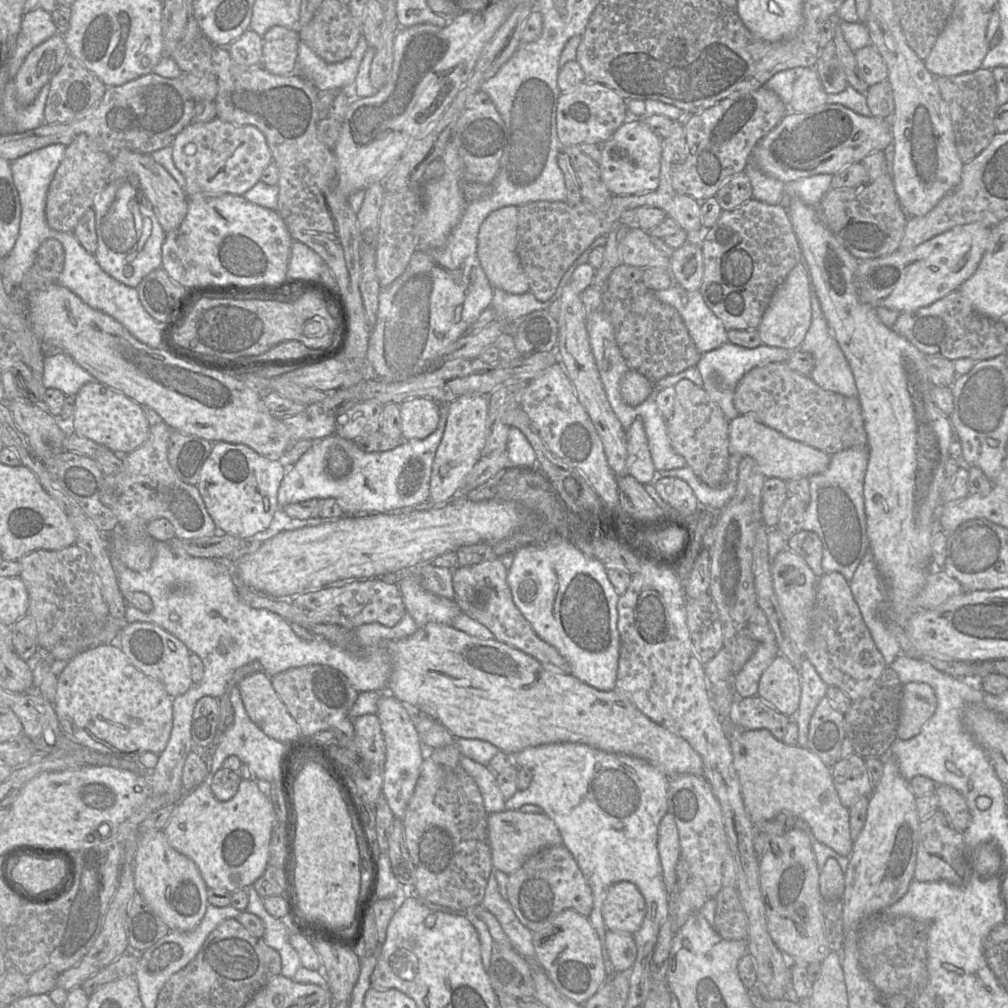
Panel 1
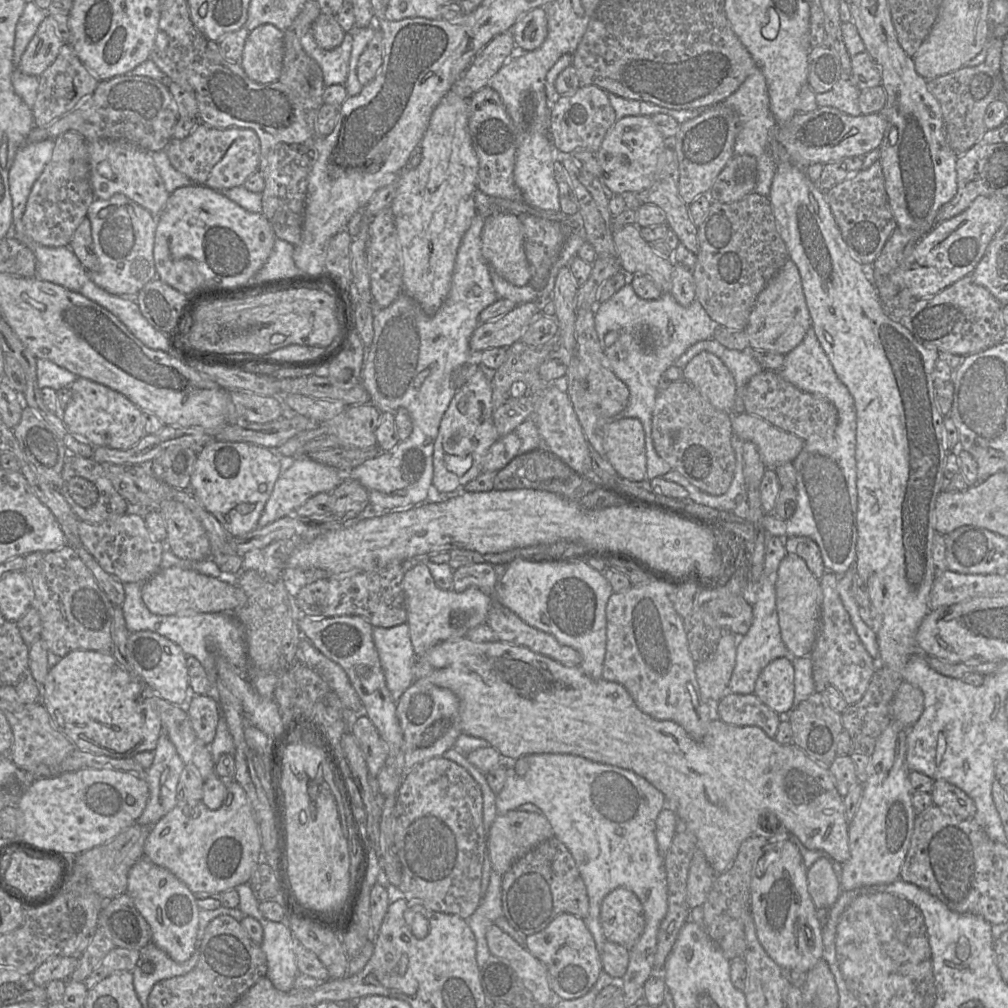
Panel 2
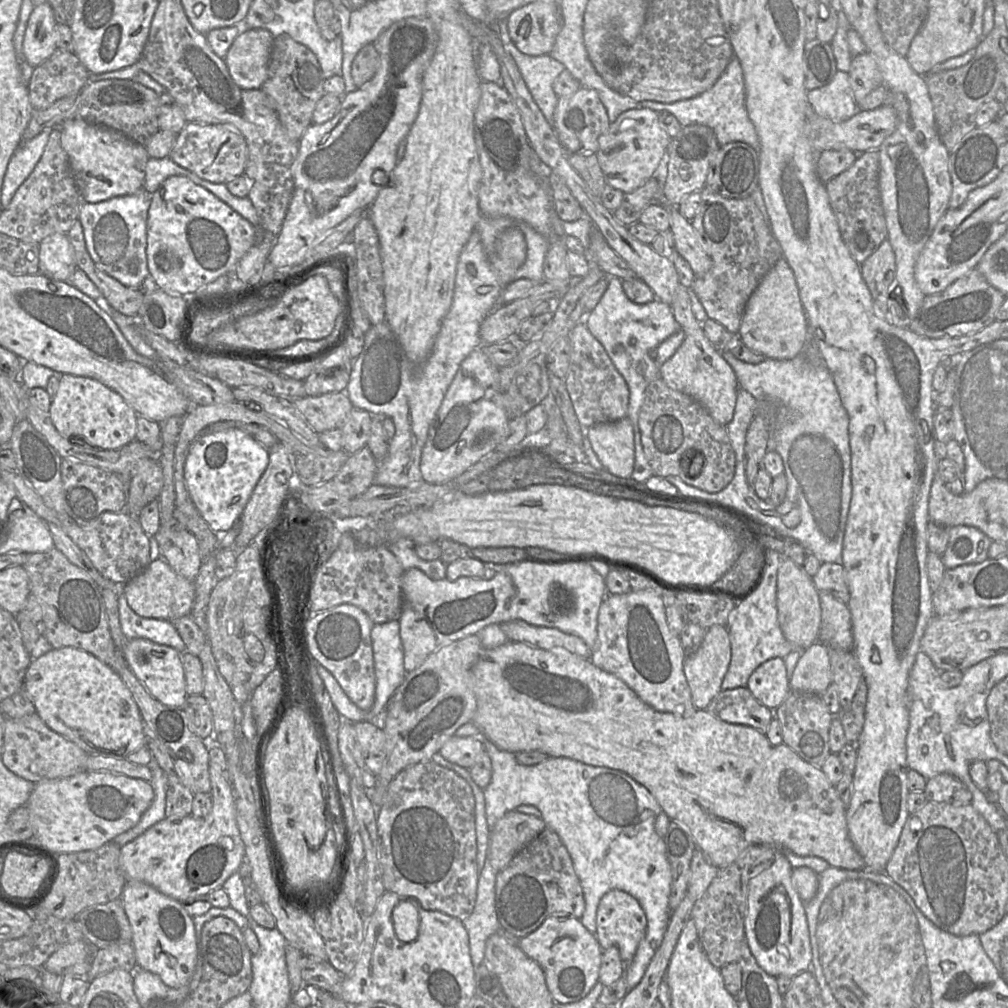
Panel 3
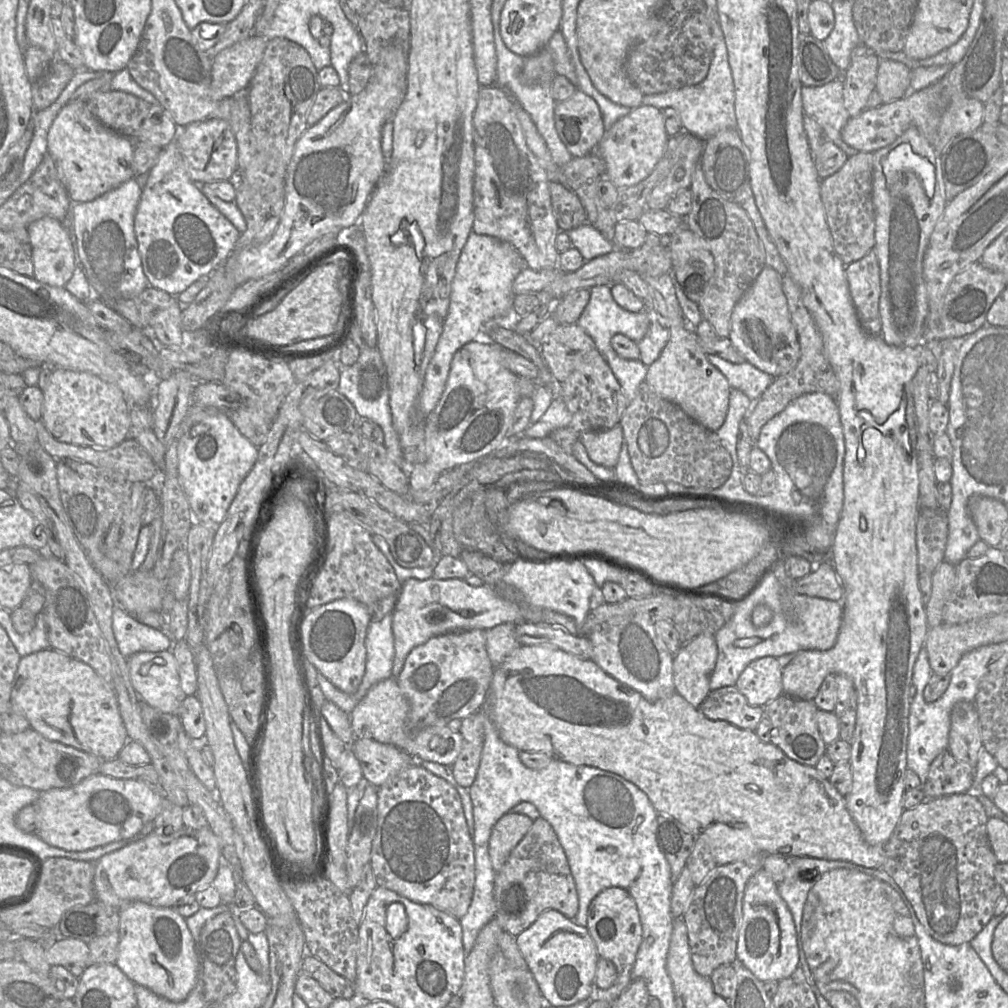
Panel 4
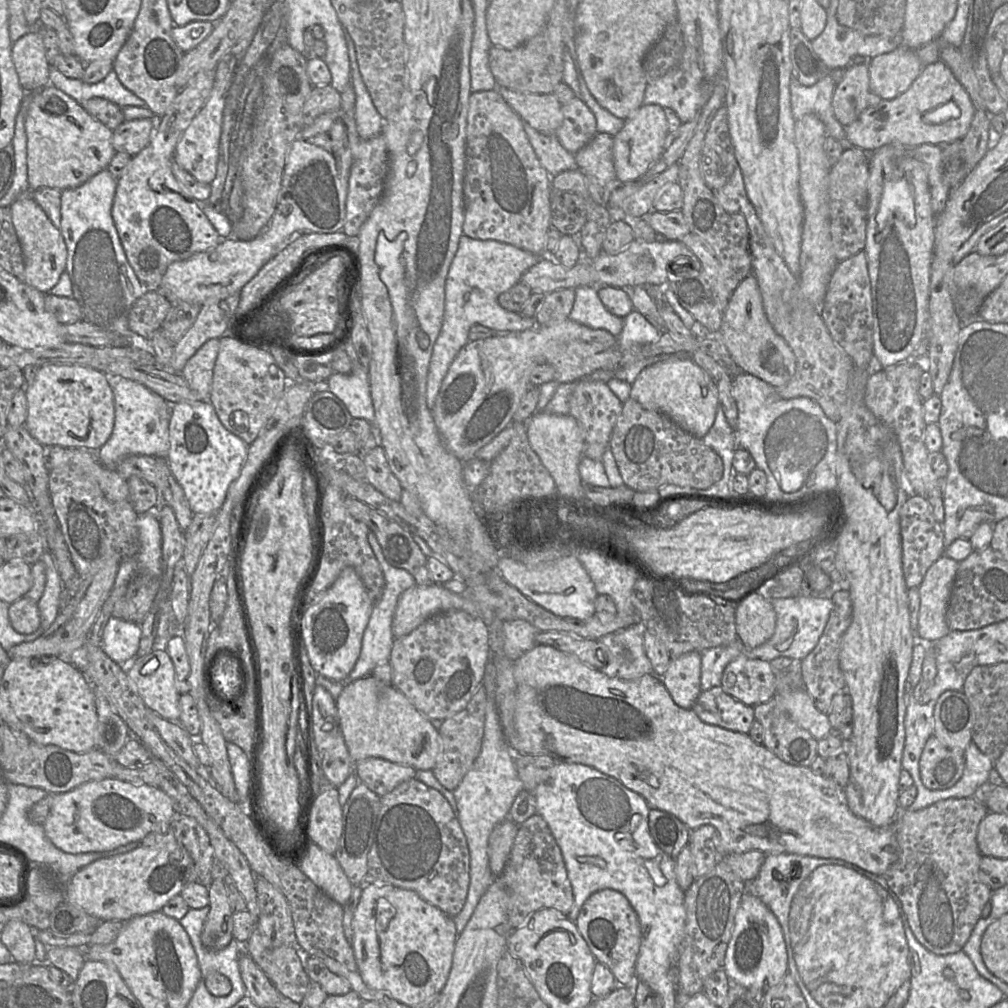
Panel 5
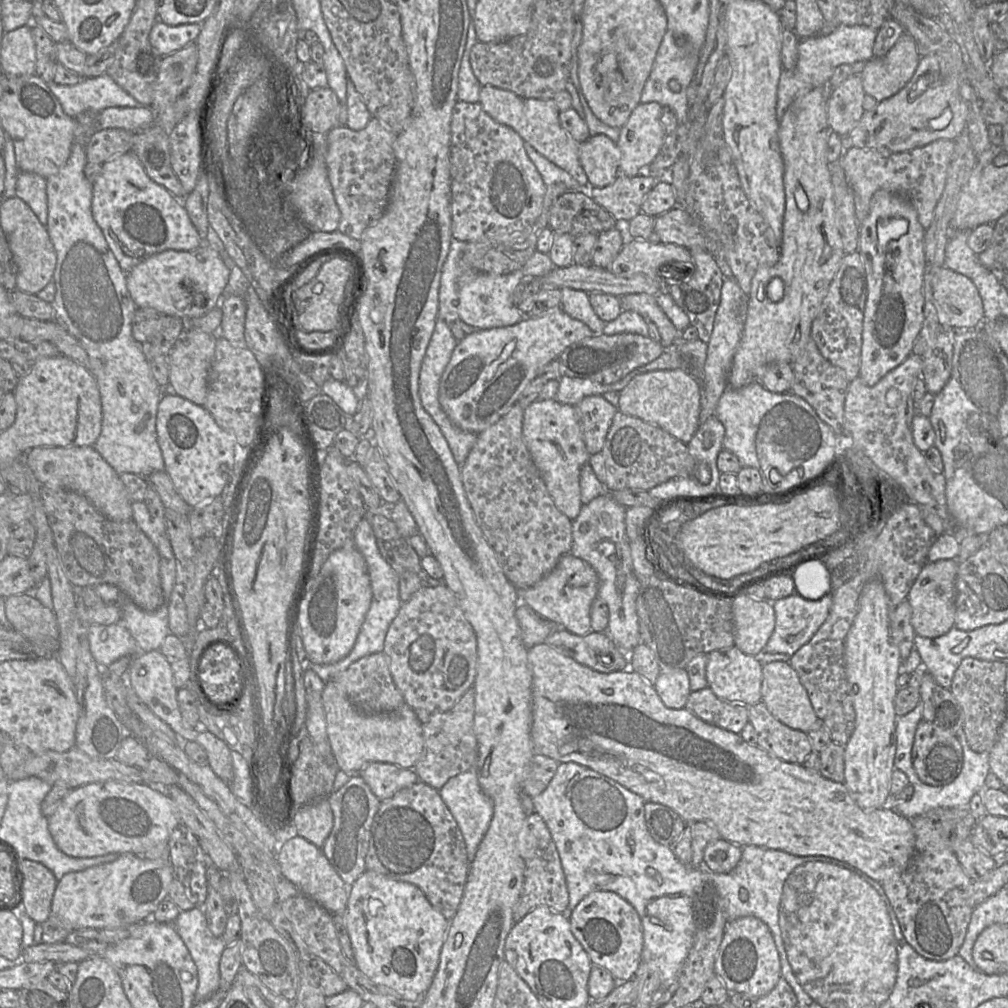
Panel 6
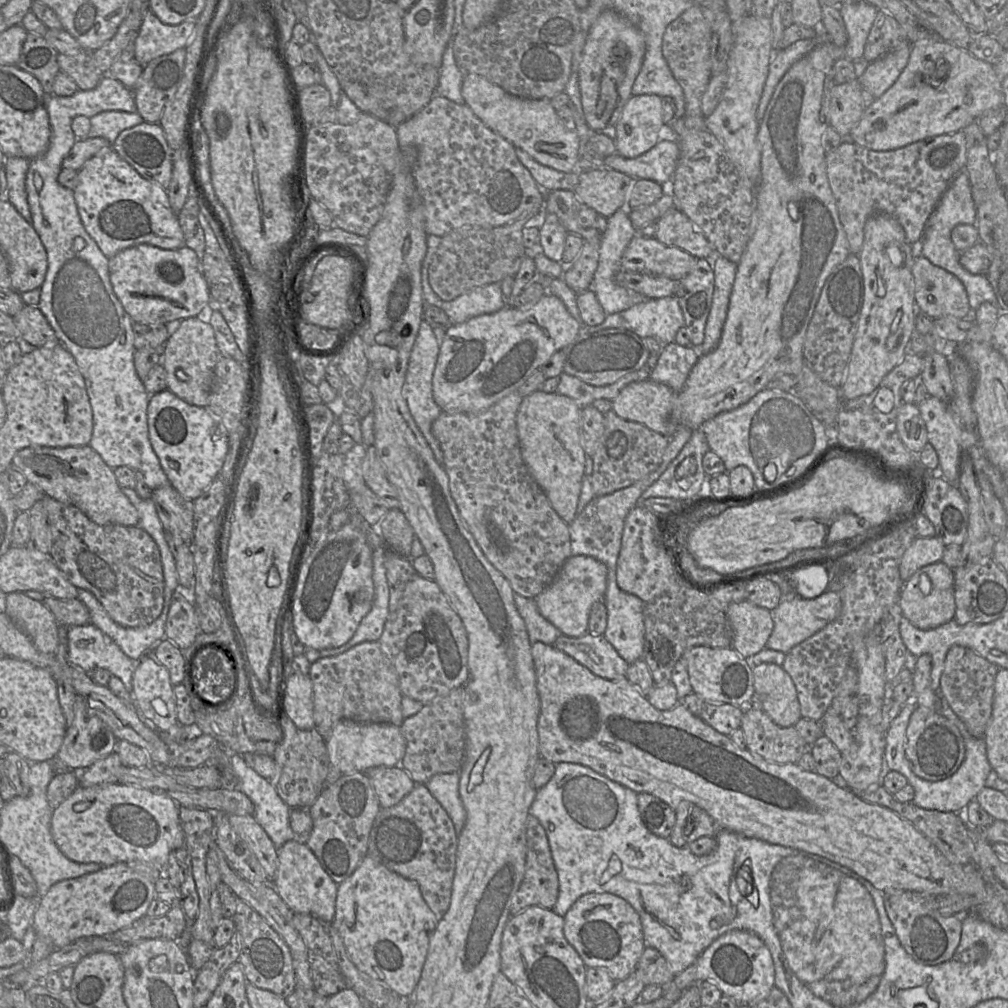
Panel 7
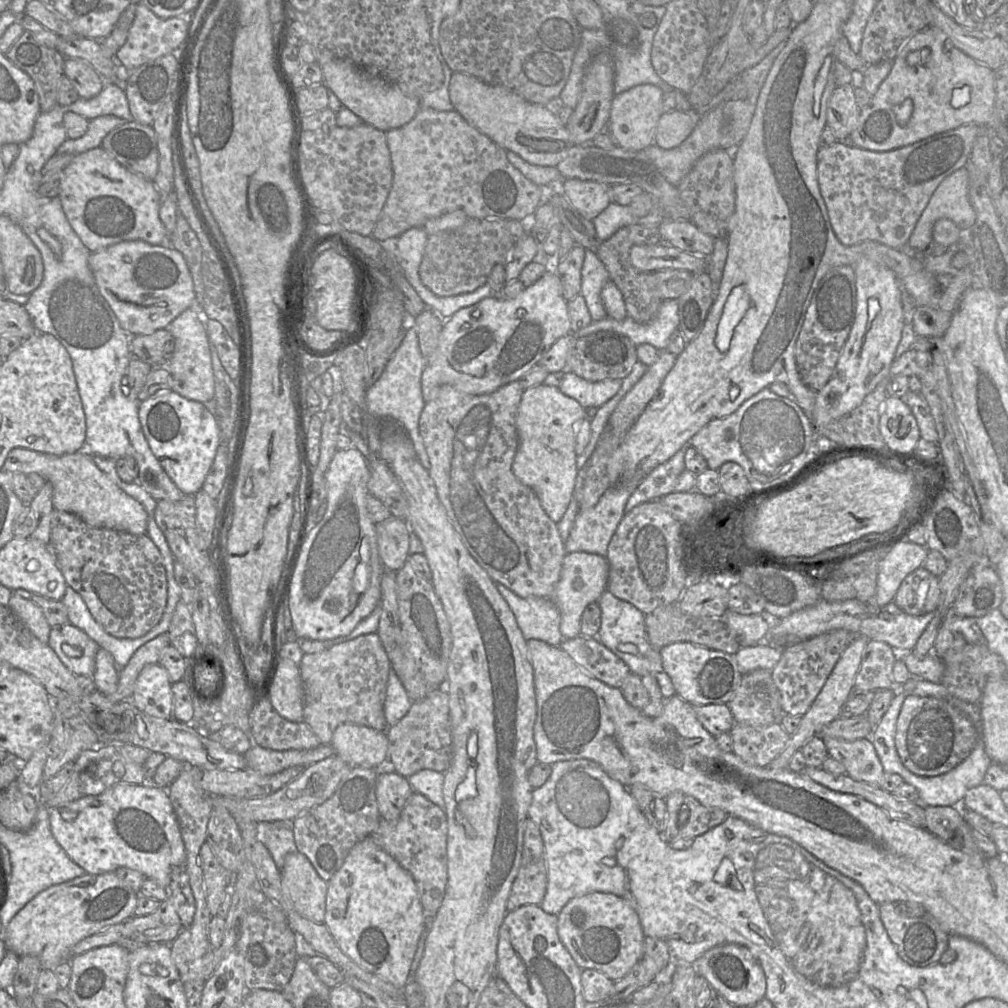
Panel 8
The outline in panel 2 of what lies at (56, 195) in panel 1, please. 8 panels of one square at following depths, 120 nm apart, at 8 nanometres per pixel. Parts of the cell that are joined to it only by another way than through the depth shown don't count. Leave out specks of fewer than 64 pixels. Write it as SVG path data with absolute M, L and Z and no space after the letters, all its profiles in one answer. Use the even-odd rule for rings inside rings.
M68 131L55 138L54 143L51 160L31 189L22 222L26 235L36 243L69 247L75 230L95 199L90 181L88 141L80 133Z

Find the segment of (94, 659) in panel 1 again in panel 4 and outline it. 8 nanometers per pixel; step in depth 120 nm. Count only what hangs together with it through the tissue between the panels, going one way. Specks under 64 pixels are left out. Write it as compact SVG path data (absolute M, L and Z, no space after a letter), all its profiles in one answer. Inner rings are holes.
M47 648L21 657L12 683L10 700L13 710L25 716L30 728L46 739L71 746L102 760L116 759L129 740L111 684L88 664L54 649Z

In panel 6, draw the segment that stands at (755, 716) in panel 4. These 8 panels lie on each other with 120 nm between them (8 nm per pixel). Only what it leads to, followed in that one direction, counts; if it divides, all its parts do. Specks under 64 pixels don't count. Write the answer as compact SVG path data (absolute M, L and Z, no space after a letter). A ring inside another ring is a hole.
M709 687L691 692L685 707L701 720L737 734L749 720L746 705L724 701Z

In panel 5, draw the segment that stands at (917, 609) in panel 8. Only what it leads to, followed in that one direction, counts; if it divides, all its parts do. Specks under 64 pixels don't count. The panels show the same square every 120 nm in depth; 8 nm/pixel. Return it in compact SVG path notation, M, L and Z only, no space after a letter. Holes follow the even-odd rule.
M942 555L927 570L918 587L918 640L934 642L951 631L946 622L946 610L958 567L959 562Z

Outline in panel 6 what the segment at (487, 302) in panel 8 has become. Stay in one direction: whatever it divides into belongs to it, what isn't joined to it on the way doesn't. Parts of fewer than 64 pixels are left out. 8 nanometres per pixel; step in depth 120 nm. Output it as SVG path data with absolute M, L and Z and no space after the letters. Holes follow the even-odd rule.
M561 307L512 326L476 330L458 341L439 385L439 402L458 428L479 434L495 424L517 403L519 396L542 368L570 345L592 337L583 322L571 318Z

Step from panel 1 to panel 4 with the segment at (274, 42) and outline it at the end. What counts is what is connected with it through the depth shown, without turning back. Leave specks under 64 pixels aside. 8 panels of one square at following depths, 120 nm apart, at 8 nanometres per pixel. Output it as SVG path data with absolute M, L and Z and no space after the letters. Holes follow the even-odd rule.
M251 34L213 58L211 98L220 100L245 90L262 60L268 39Z

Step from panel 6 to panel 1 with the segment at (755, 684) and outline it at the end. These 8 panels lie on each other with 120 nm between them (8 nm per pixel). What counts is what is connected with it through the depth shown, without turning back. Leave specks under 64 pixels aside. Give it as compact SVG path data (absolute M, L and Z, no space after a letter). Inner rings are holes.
M777 655L760 677L757 696L792 719L801 695L797 668L783 655Z

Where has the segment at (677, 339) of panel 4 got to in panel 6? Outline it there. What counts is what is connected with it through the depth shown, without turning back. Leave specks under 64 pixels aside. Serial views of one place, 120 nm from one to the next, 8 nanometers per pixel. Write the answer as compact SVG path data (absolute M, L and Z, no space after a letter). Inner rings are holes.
M685 369L656 370L637 375L619 392L617 409L655 425L687 444L700 426L701 385Z

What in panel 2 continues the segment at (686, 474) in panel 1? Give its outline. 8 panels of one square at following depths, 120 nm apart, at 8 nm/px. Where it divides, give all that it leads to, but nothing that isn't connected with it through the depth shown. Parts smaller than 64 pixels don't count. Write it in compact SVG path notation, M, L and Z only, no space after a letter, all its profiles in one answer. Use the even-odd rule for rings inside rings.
M732 432L731 445L735 452L735 470L732 482L723 495L714 496L707 494L692 485L680 473L673 470L665 473L661 477L681 485L687 490L689 498L698 504L720 511L731 512L740 518L748 520L750 509L743 474L744 441Z

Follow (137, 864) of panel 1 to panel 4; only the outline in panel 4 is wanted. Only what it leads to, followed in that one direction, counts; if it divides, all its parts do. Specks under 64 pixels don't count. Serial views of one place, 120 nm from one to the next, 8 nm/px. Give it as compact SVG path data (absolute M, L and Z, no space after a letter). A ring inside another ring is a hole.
M134 901L119 909L119 943L115 965L134 983L171 1002L187 998L196 984L197 945L185 919L171 908Z

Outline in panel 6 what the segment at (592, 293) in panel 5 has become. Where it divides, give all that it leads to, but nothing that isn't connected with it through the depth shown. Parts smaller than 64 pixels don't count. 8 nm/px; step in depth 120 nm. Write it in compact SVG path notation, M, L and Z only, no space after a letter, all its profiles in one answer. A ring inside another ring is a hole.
M561 288L561 309L571 318L577 319L587 325L594 335L604 334L603 328L607 324L594 312L589 293L572 288Z

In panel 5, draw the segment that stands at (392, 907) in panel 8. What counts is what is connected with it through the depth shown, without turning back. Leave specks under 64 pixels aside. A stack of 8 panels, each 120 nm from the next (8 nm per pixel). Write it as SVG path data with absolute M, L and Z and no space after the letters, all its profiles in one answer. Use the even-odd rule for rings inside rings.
M365 884L353 915L352 928L354 957L368 987L408 1006L415 1006L427 998L440 995L451 970L458 937L453 917L426 902L412 890L390 884ZM390 904L393 916L388 924L383 924L385 910Z

